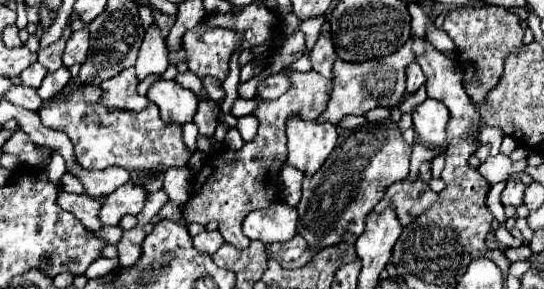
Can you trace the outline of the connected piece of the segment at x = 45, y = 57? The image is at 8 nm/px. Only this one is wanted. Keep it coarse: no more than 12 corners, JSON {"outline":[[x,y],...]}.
{"outline":[[62,30],[58,42],[38,52],[38,62],[54,72],[62,66],[62,50],[72,32]]}

